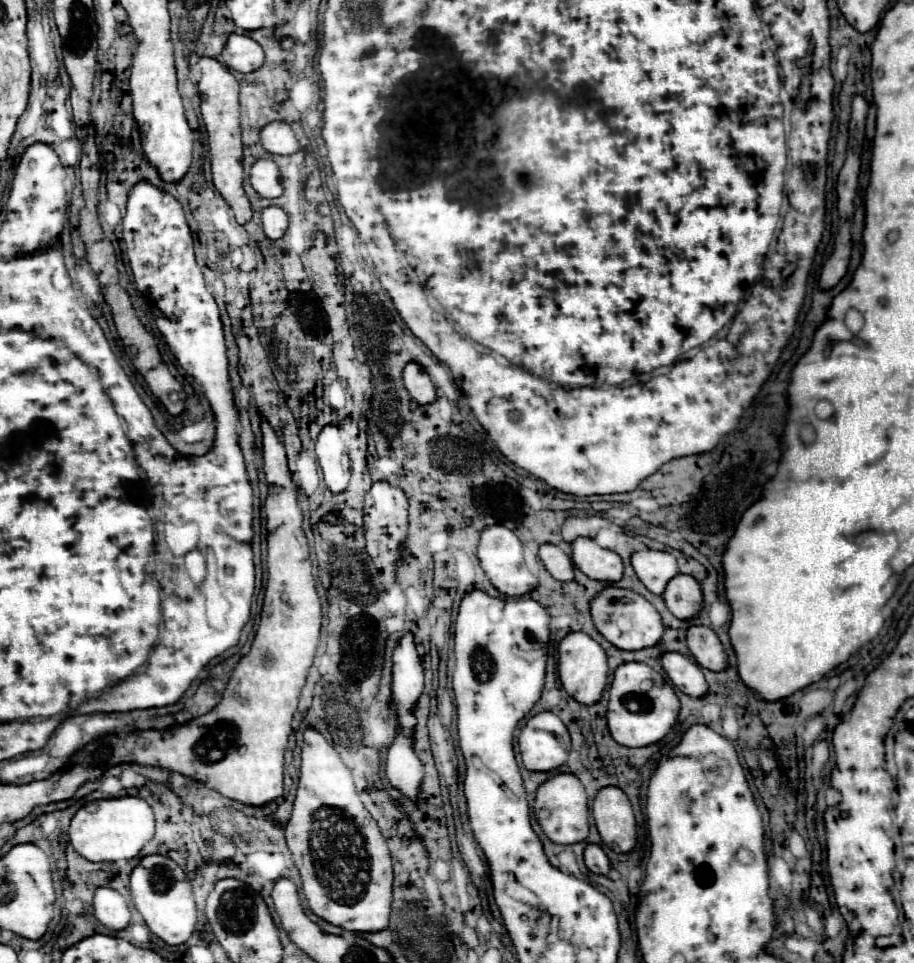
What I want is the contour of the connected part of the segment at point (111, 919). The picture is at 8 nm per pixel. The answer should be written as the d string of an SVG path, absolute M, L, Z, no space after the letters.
M98 888L94 892L94 902L92 902L94 916L110 930L118 932L124 930L130 922L130 908L120 892L114 888Z

